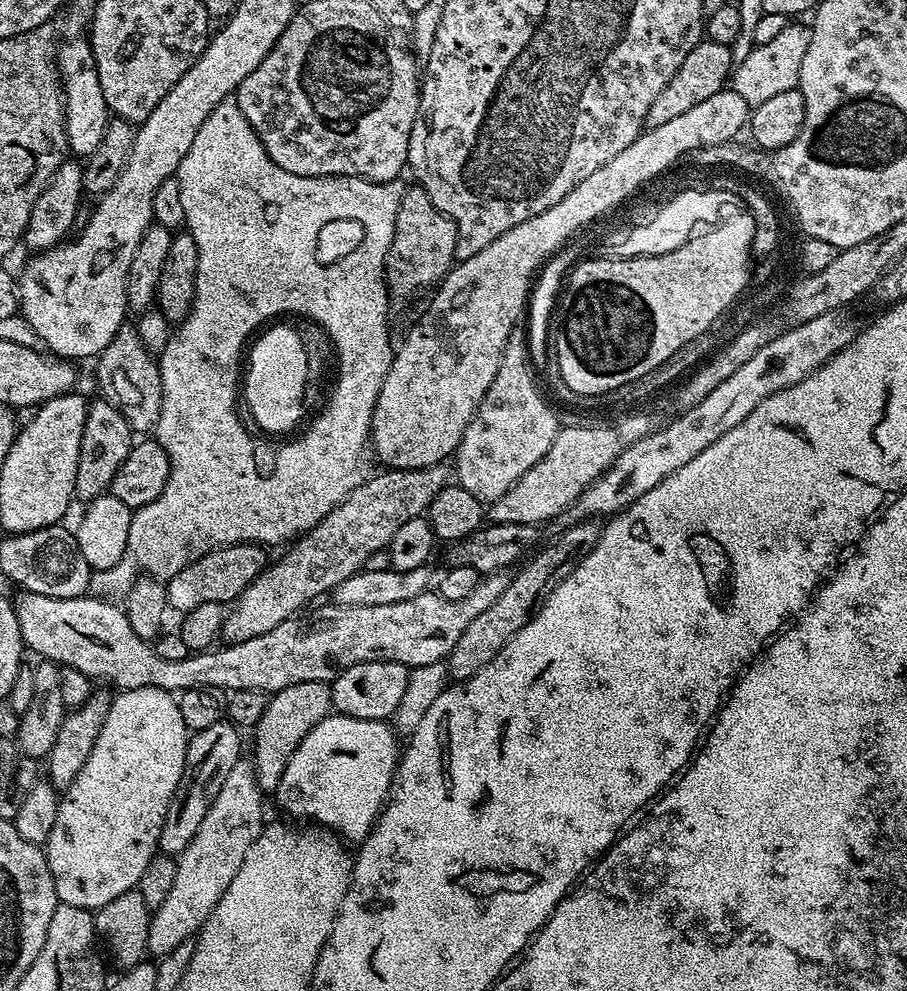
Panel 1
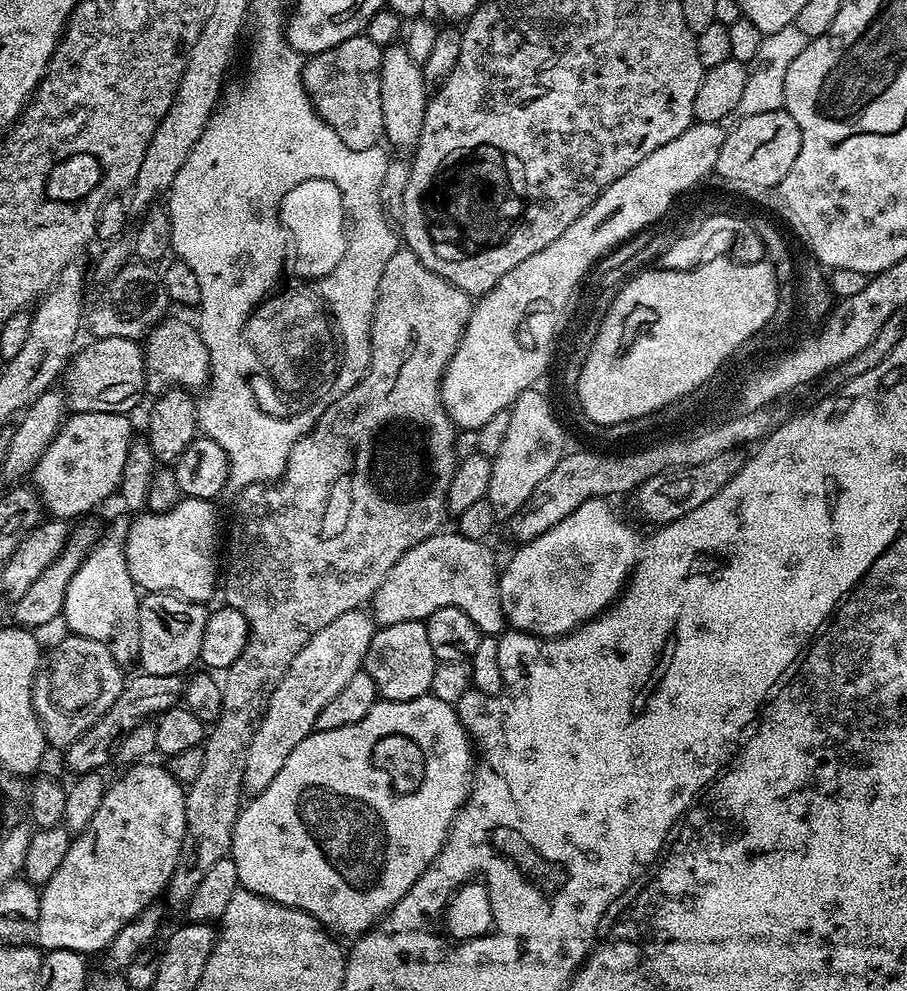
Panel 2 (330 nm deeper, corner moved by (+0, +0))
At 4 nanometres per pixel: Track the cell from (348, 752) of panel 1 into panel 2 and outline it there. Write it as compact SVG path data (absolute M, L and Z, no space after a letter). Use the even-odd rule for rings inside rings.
M434 695L419 696L406 702L380 700L362 718L362 722L354 722L354 726L342 726L338 730L317 732L313 730L309 736L302 738L290 758L286 758L286 766L278 770L278 775L266 790L252 798L252 801L241 807L232 831L232 851L230 859L238 866L240 887L250 890L267 900L278 902L282 906L300 908L306 914L314 917L319 924L327 926L337 937L352 936L359 938L371 928L376 927L385 914L398 903L422 878L422 874L436 860L442 846L448 841L448 832L460 807L468 800L468 793L474 779L474 745L468 739L468 732L462 726L460 716L453 705L442 702Z

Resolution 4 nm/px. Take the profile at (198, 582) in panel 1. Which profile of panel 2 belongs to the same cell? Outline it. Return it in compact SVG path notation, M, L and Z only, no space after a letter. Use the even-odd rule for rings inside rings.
M148 592L140 596L138 610L138 634L140 635L140 655L143 674L187 673L193 663L199 661L202 650L202 630L206 630L209 609L203 603L184 600L170 592Z

